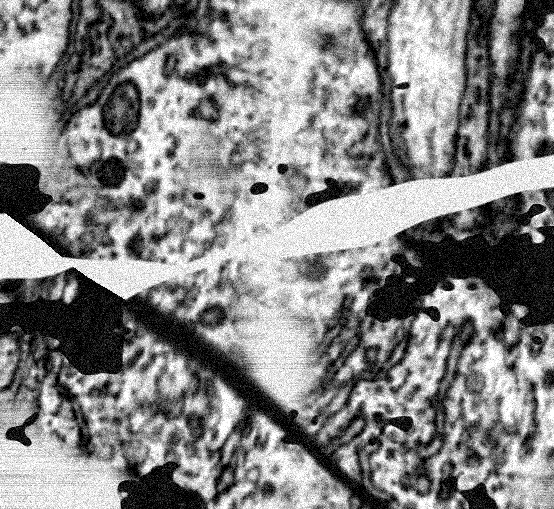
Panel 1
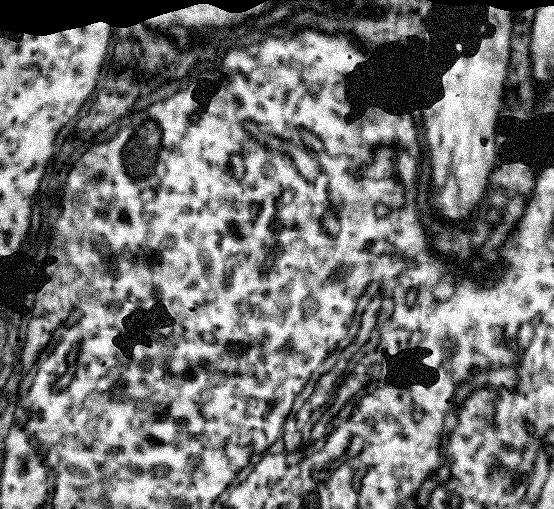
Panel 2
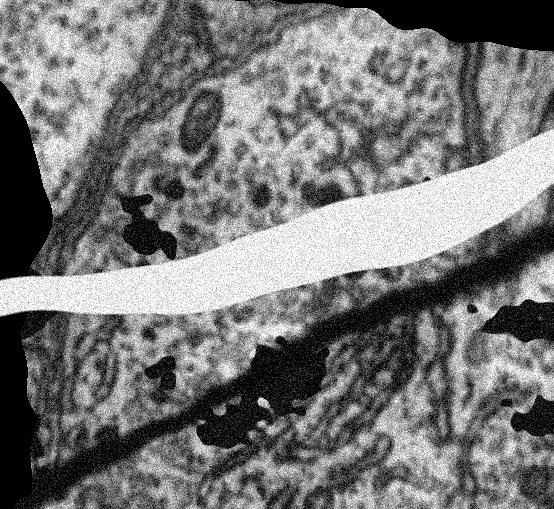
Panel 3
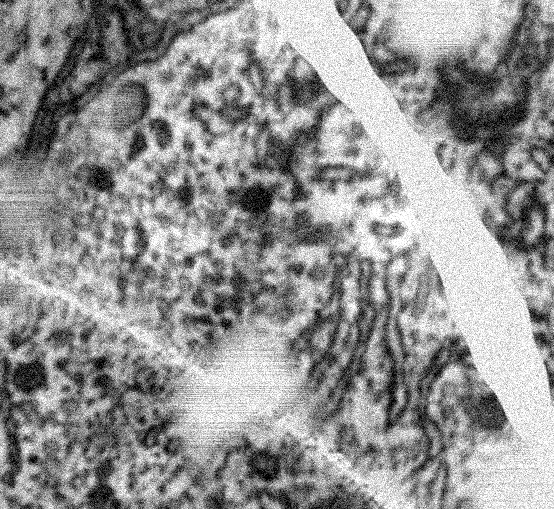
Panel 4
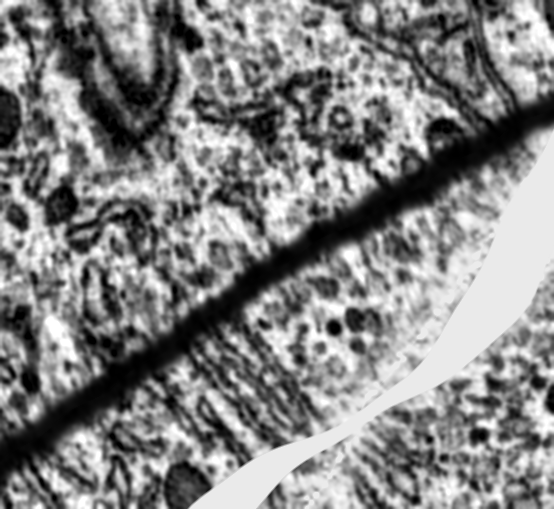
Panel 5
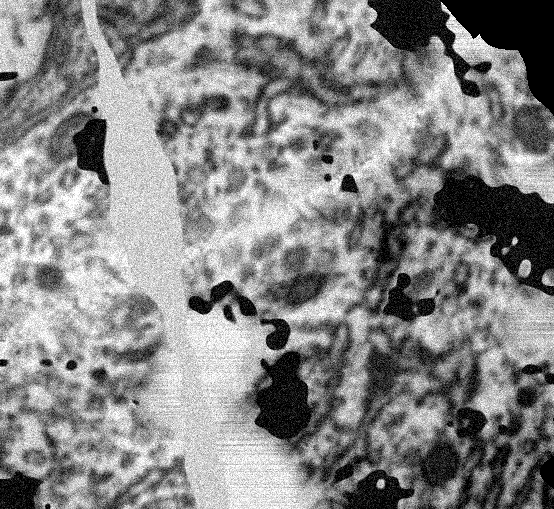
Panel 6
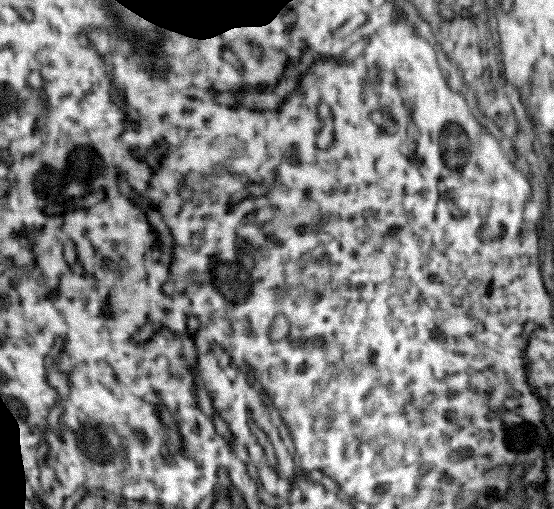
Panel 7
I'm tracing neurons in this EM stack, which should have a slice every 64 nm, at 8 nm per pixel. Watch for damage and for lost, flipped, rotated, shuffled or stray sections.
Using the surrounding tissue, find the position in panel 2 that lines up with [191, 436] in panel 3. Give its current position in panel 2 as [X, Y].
[198, 463]

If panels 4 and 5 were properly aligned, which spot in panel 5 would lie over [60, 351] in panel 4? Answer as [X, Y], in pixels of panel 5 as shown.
[541, 370]

